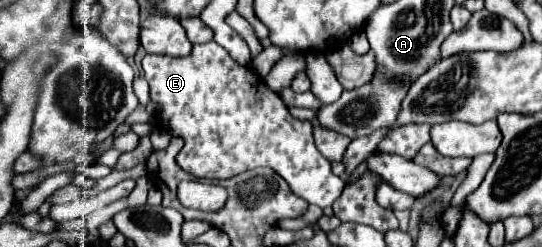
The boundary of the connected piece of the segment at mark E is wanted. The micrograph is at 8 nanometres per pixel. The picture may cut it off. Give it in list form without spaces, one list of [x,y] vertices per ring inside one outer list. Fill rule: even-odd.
[[[216,41],[194,45],[192,53],[186,57],[146,55],[142,59],[142,67],[150,85],[150,99],[160,103],[158,123],[172,135],[184,139],[184,149],[176,157],[184,171],[206,179],[230,179],[254,167],[270,167],[290,185],[294,195],[300,195],[310,205],[324,209],[342,195],[346,183],[342,177],[332,173],[328,159],[322,157],[322,153],[316,149],[312,123],[294,119],[288,107],[282,103],[280,95],[274,93],[260,75],[254,75],[250,67],[238,67],[230,59],[228,51]],[[266,149],[276,149],[278,155],[266,155]]]

